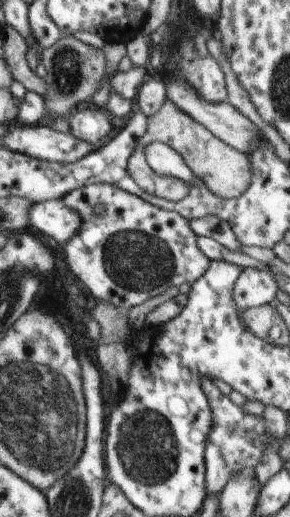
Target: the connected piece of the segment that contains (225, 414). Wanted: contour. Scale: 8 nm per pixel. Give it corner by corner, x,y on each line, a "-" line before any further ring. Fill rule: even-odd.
202,378
200,386
212,410
212,428
206,435
206,448
204,448
204,466
206,466
204,482
207,495
213,495
219,494
224,484
236,471
244,467
254,468
264,443
270,440
265,434
261,416
242,412
240,407
232,404
226,395
218,391
210,379

